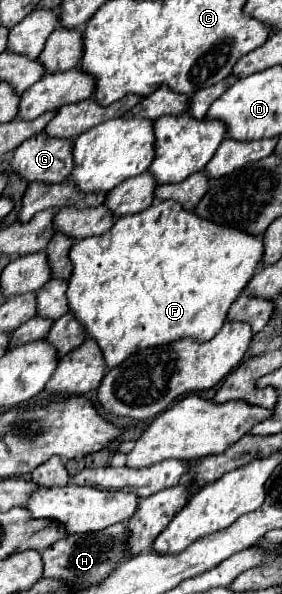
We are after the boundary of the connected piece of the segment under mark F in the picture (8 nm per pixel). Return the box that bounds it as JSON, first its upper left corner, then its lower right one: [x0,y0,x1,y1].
[67,200,263,368]

